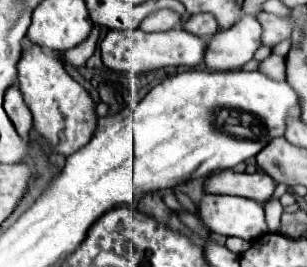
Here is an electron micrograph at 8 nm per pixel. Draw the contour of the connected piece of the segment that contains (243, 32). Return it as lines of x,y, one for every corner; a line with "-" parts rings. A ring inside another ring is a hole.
243,16
229,30
221,30
207,44
205,64
213,70
239,70
261,46
263,28
253,16

